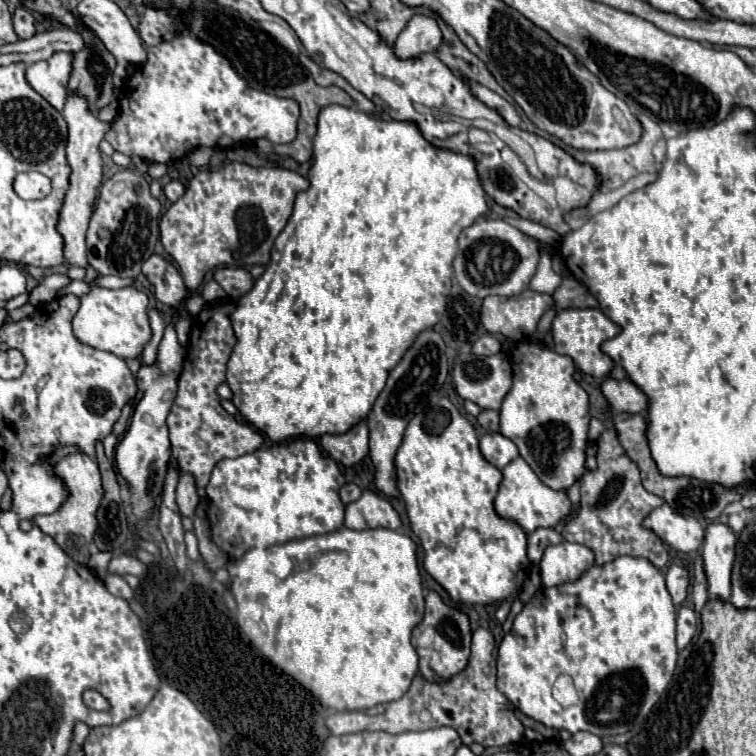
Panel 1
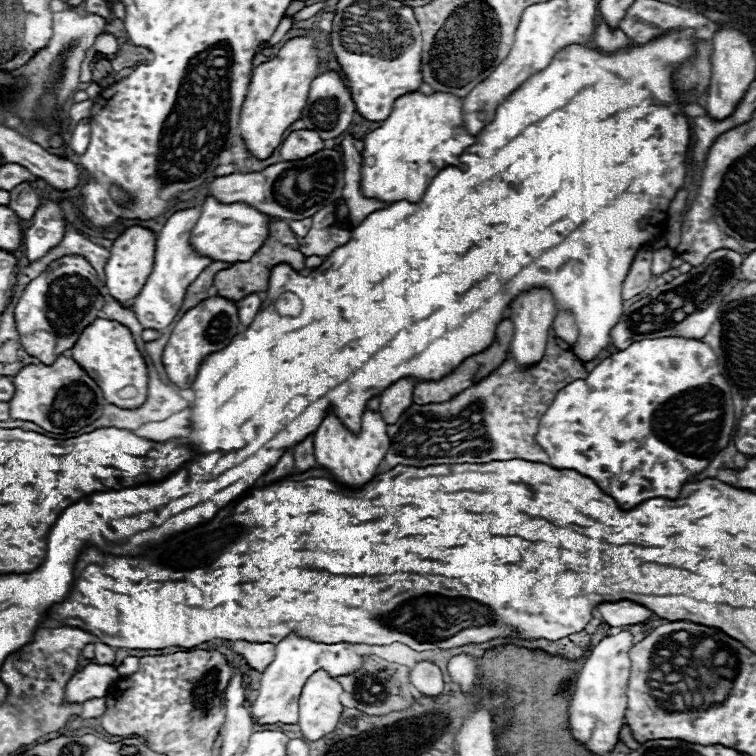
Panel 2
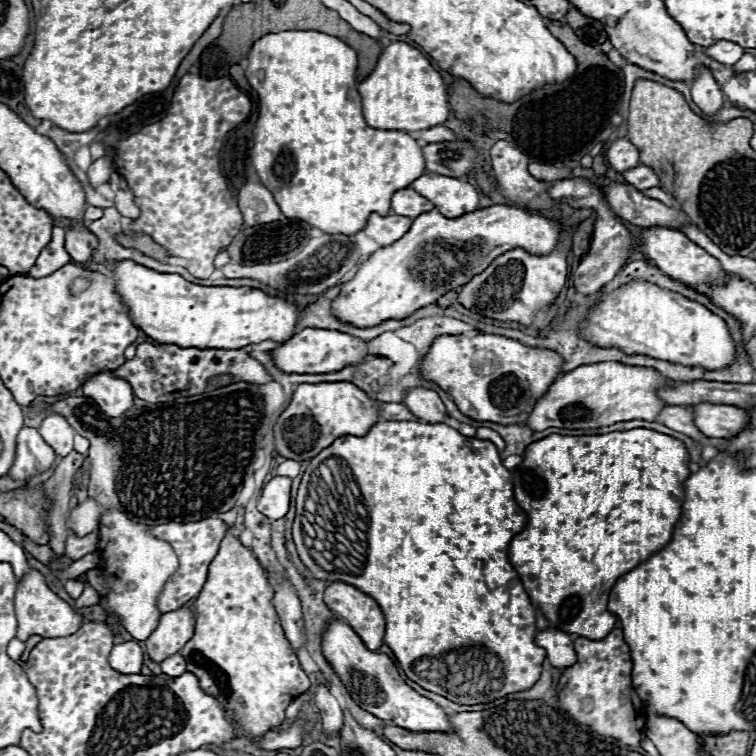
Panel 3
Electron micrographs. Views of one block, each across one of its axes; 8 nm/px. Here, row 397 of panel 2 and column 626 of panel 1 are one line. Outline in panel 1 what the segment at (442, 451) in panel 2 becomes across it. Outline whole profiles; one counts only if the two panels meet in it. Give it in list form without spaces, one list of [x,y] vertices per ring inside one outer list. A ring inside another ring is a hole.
[[[612,428],[600,434],[596,460],[598,468],[586,472],[580,478],[582,506],[580,512],[564,526],[562,538],[568,542],[578,542],[588,546],[596,554],[598,566],[604,566],[604,562],[612,562],[612,558],[632,556],[632,558],[648,558],[656,568],[664,568],[668,564],[668,552],[662,540],[652,530],[642,528],[644,516],[654,508],[658,508],[664,500],[644,490],[644,486],[640,484],[638,466],[626,456]]]

